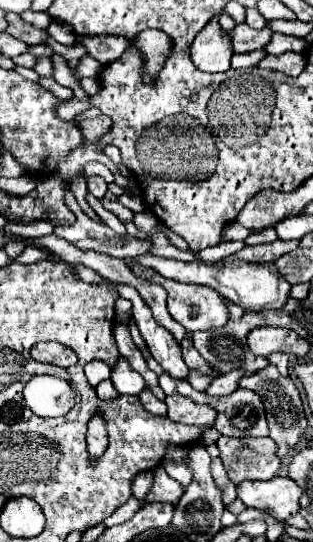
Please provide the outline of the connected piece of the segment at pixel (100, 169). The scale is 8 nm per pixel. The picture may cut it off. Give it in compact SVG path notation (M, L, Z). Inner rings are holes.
M97 161L85 164L83 171L81 171L81 175L83 175L83 177L101 176L104 177L107 183L114 182L113 173L111 173L105 165L101 165L101 163L97 163Z

